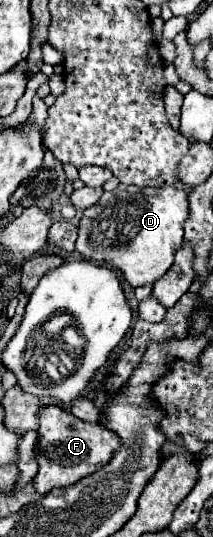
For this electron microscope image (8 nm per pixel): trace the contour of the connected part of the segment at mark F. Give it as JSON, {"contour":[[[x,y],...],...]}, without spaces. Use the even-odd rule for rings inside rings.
{"contour":[[[44,406],[40,410],[40,428],[38,428],[38,474],[34,476],[34,490],[38,492],[50,492],[52,488],[64,488],[70,484],[76,484],[80,478],[86,478],[114,456],[120,448],[120,438],[104,428],[100,422],[86,424],[84,420],[78,420],[68,410],[60,406]]]}

